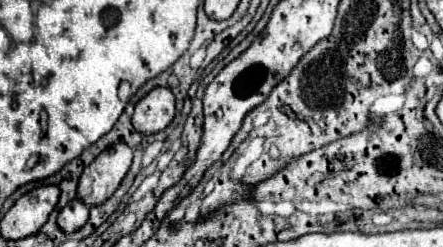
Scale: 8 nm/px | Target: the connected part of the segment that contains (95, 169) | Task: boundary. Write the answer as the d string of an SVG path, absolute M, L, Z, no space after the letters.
M116 143L102 151L80 175L78 197L88 205L102 205L122 183L132 165L132 149Z

